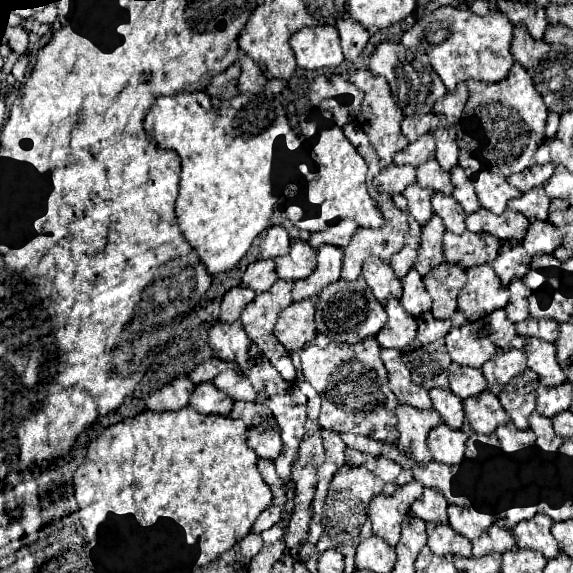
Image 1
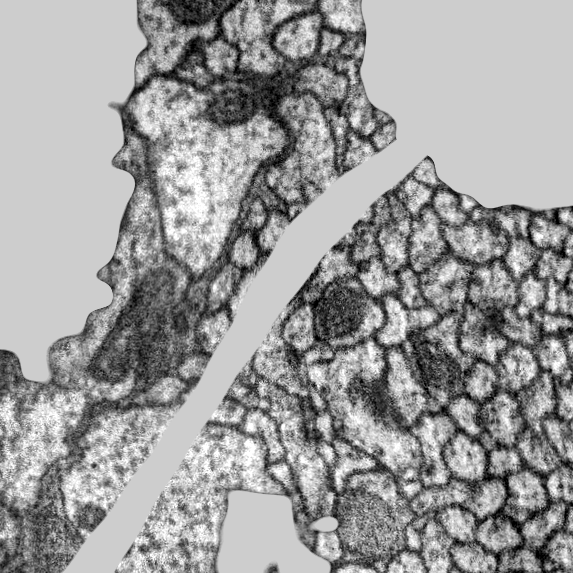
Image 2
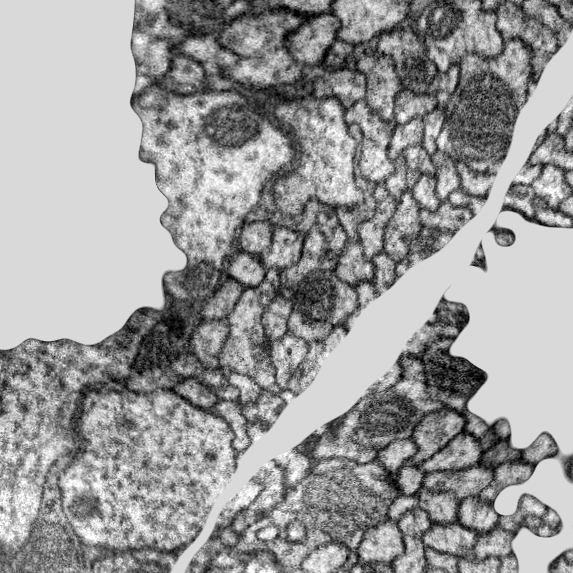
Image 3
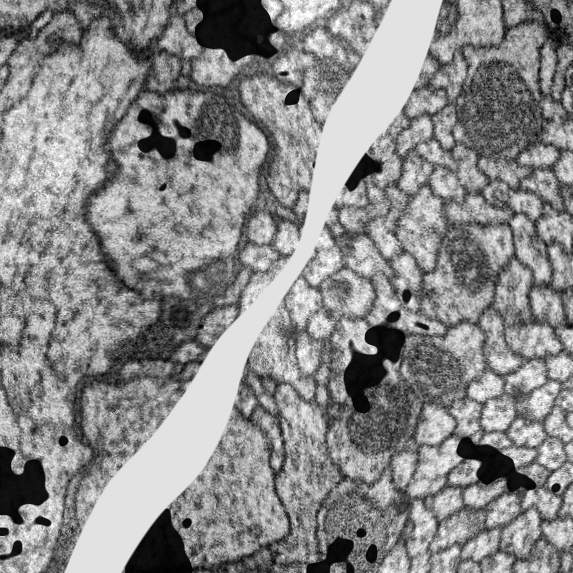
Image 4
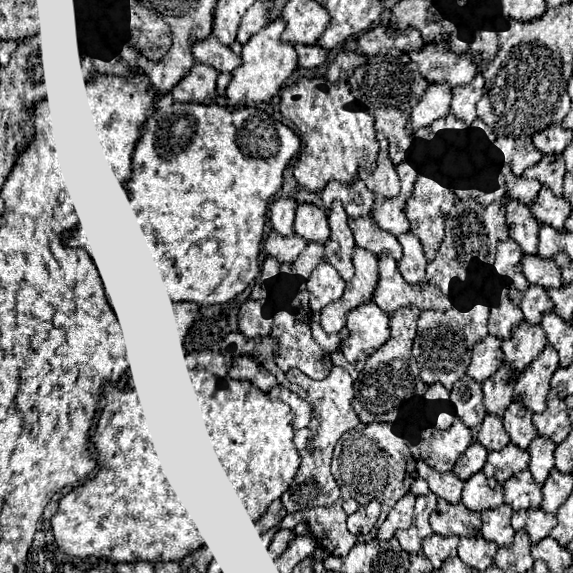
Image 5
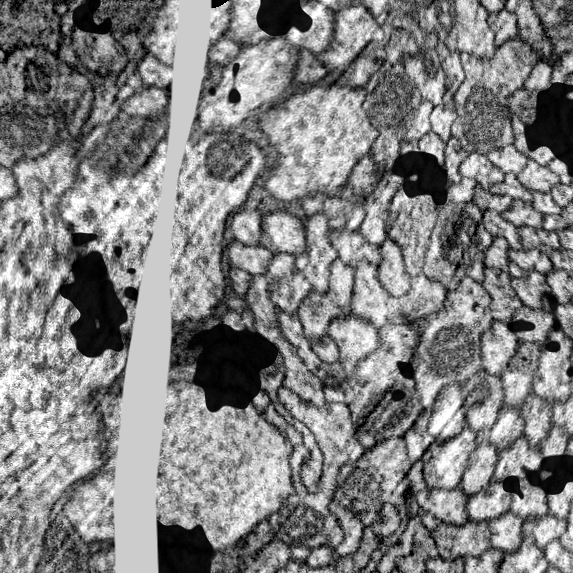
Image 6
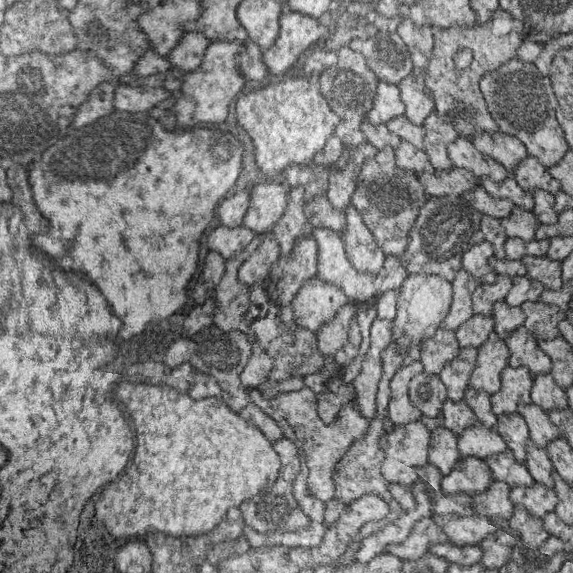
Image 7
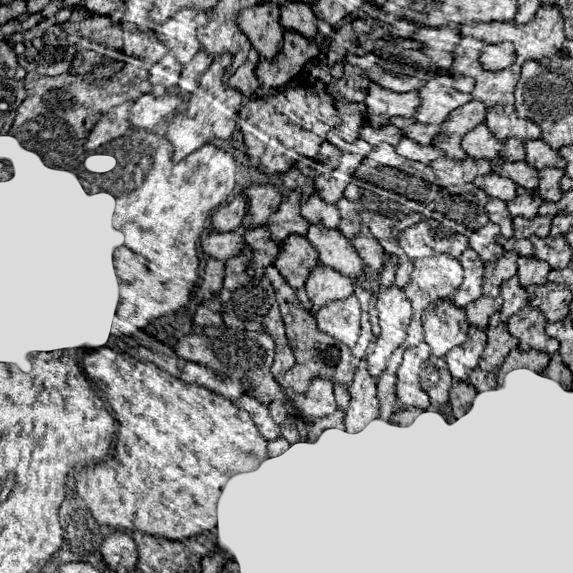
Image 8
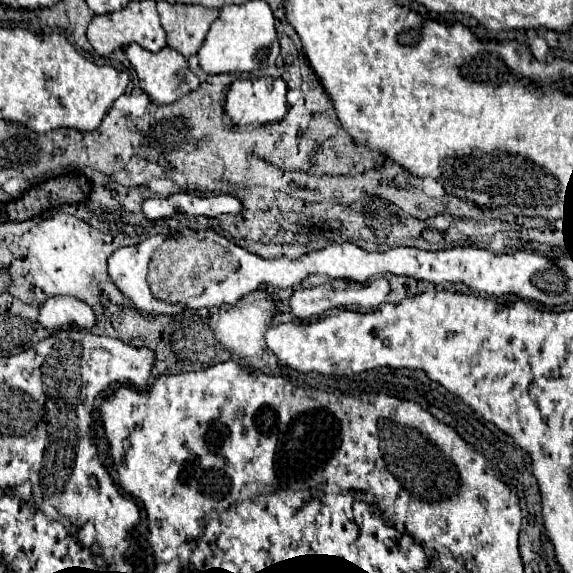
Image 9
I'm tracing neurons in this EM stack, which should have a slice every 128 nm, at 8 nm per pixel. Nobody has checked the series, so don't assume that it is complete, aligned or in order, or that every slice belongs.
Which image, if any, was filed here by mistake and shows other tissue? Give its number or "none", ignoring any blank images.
9

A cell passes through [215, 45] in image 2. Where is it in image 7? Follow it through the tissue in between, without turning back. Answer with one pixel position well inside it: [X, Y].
[150, 65]

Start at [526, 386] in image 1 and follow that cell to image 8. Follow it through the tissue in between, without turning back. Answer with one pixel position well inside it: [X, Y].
[500, 343]

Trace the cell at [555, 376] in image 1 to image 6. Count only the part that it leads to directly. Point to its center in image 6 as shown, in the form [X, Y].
[568, 317]

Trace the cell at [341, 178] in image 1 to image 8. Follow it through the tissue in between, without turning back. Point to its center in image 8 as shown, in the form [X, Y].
[278, 132]

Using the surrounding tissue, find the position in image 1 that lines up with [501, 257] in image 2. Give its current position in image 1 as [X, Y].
[490, 256]

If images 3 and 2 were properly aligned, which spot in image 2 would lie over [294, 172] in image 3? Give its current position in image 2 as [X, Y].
[279, 154]

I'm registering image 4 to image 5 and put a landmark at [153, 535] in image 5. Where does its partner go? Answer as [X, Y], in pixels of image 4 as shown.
[200, 537]

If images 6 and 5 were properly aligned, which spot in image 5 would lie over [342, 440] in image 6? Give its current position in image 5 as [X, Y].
[345, 409]

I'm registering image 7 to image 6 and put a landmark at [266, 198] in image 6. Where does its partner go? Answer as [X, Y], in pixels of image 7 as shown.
[259, 181]

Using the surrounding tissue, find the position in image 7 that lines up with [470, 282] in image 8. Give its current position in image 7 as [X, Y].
[462, 298]

